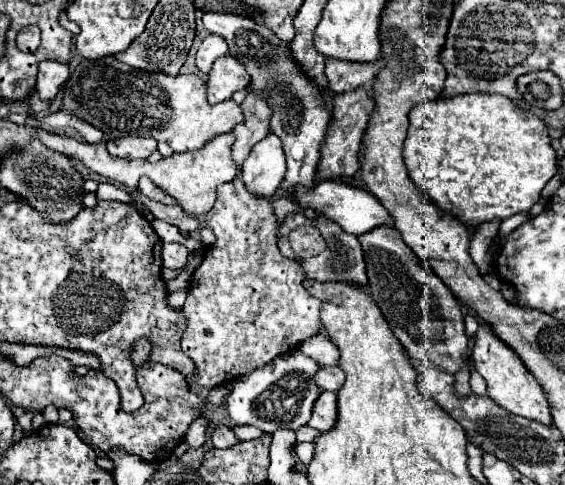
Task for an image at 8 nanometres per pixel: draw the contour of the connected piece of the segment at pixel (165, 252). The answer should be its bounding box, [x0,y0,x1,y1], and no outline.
[162,243,188,269]

